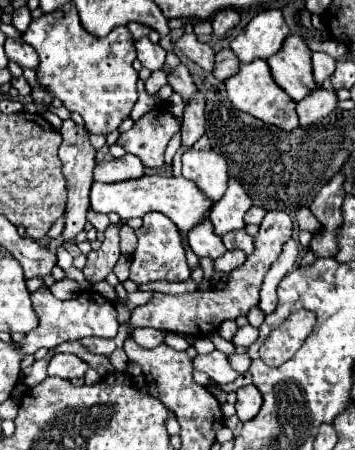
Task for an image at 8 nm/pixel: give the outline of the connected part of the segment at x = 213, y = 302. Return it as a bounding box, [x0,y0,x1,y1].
[130,210,292,336]

